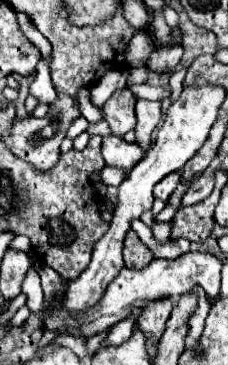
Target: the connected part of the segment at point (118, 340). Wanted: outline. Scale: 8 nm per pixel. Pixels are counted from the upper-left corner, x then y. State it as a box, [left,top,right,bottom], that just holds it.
[101,315,137,347]

